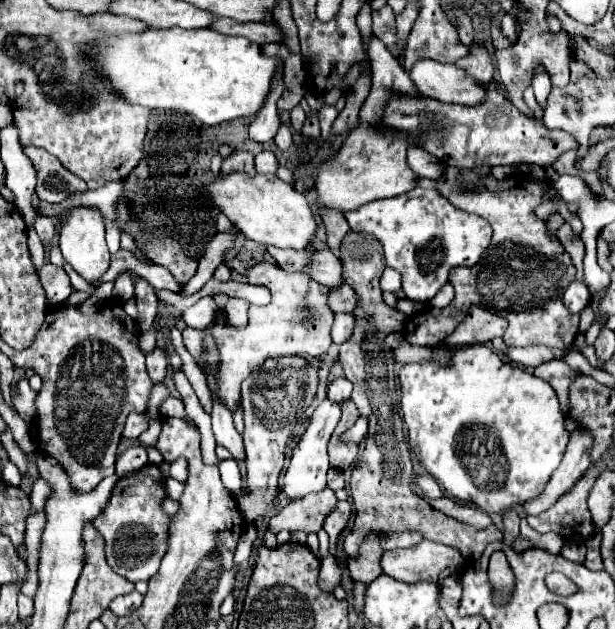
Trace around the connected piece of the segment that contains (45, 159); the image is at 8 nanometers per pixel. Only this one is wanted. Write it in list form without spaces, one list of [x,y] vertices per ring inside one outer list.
[[[23,147],[25,155],[31,159],[37,171],[37,195],[49,203],[61,203],[65,197],[87,191],[87,183],[73,173],[69,173],[57,157],[49,155],[39,147]]]

